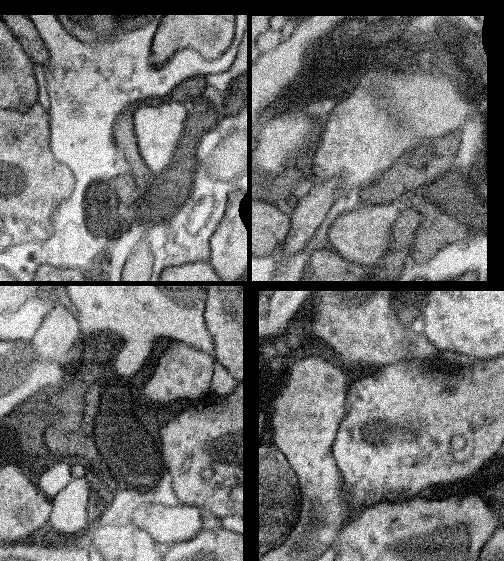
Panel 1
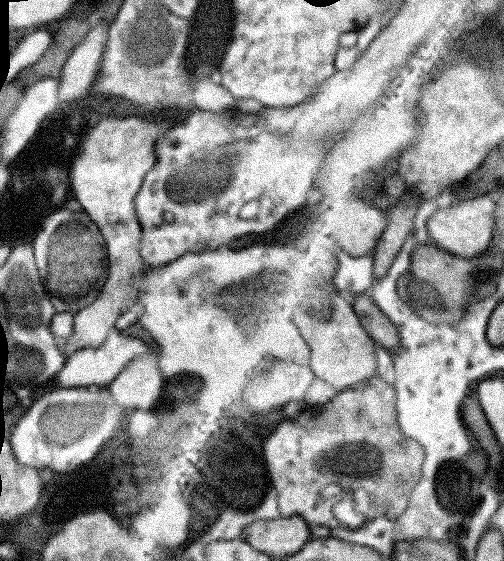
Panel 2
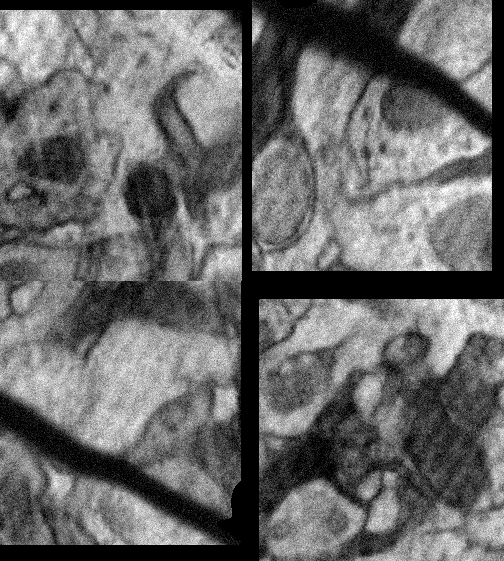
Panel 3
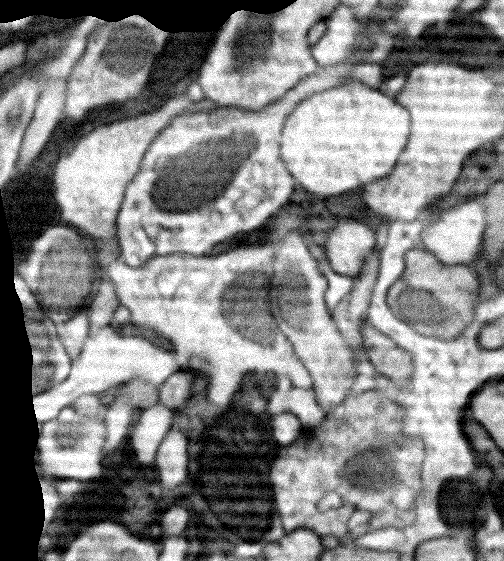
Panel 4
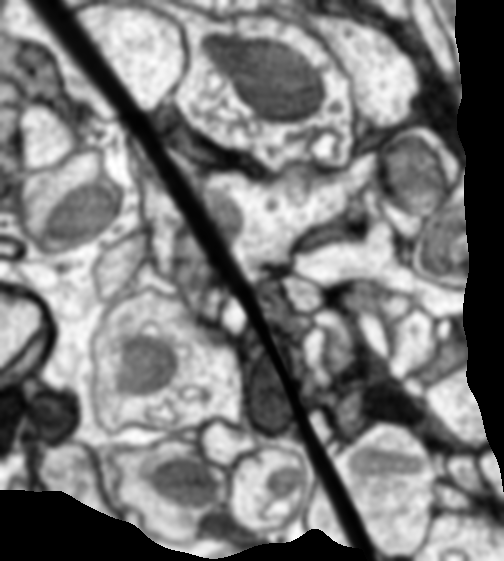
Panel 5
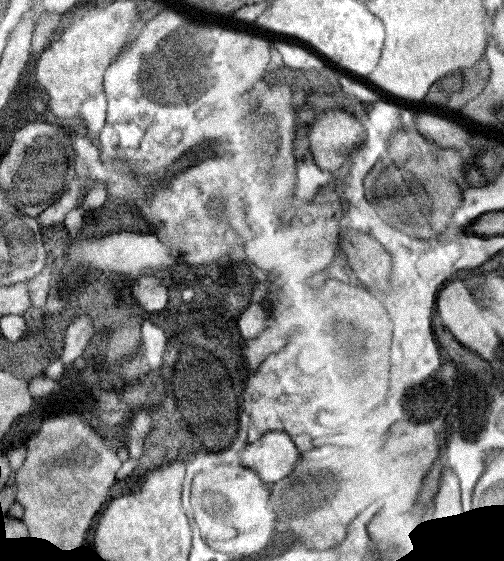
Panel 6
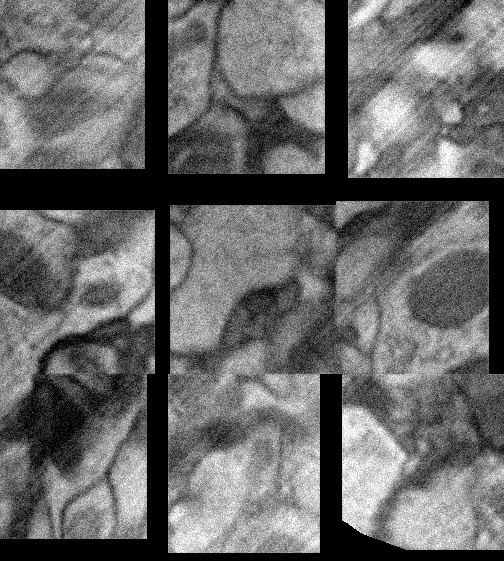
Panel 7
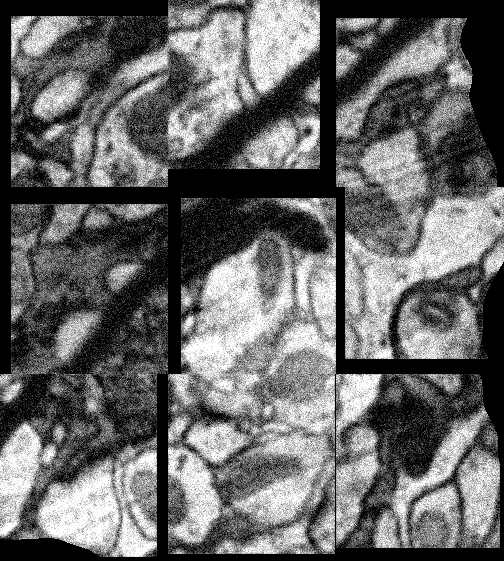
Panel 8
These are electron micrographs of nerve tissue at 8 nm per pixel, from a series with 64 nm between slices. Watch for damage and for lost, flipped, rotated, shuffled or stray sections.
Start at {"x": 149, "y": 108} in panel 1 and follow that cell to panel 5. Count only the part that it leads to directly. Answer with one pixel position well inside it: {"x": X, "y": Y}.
{"x": 3, "y": 323}

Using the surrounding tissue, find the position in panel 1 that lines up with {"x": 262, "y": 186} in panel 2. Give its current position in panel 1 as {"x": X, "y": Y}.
{"x": 458, "y": 438}

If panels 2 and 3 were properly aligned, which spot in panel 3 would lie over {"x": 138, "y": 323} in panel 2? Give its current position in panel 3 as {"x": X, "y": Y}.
{"x": 341, "y": 263}

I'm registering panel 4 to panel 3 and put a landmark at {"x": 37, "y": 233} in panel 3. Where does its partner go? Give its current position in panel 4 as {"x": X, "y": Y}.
{"x": 349, "y": 542}

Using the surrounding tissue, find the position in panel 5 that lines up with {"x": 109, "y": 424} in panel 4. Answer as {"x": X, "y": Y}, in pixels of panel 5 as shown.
{"x": 377, "y": 323}

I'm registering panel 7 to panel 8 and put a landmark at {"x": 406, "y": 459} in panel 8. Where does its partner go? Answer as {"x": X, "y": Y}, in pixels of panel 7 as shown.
{"x": 60, "y": 463}

